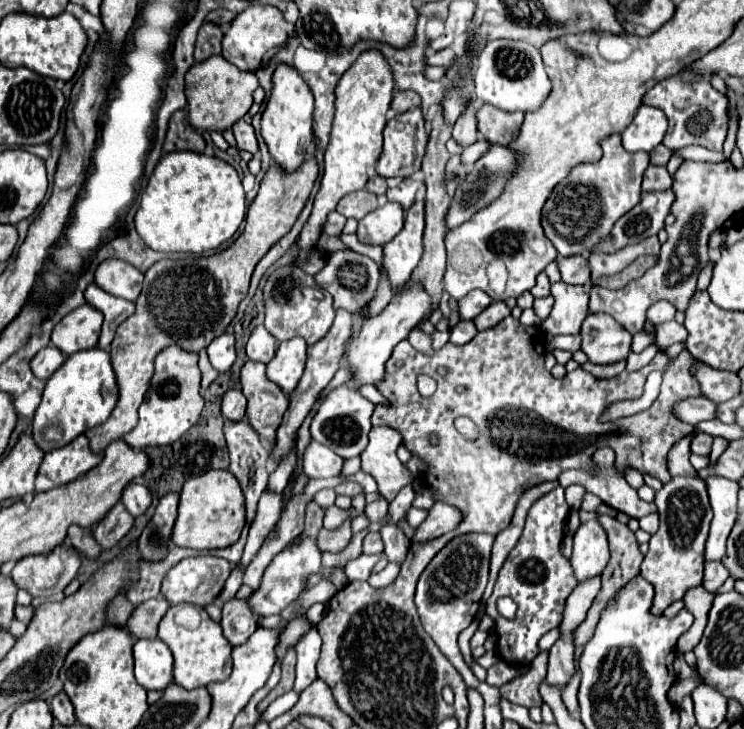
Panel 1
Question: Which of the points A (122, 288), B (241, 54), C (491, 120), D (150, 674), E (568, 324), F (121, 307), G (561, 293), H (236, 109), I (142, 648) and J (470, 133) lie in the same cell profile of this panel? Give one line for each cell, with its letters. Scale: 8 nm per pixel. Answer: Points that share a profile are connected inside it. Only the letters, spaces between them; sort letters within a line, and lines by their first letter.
A
B
C
D I
E G
F
H
J

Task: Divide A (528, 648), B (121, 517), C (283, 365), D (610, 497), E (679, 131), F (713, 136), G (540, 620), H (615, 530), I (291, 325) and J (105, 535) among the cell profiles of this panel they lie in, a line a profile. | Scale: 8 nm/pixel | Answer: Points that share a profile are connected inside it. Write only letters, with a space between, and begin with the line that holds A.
A G
B J
C
D
E F
H
I

